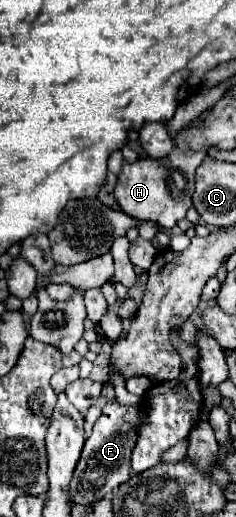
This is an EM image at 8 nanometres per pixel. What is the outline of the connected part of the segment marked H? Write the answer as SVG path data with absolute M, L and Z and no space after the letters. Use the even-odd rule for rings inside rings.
M173 152L163 160L141 158L133 164L123 162L123 170L115 186L115 198L121 210L133 218L159 224L161 228L173 228L191 208L191 196L195 192L195 170L203 158L203 152Z

